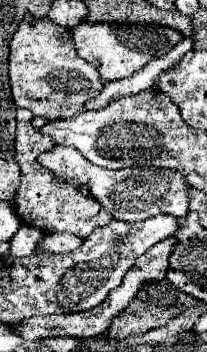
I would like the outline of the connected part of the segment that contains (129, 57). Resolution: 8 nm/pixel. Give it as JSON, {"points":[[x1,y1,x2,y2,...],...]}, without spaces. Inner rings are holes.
{"points":[[83,22,71,30,75,48,79,56,93,64,103,80,113,82,131,76,135,70,139,70,143,64,147,64,153,58,159,58,167,54,183,36,169,28,159,24,117,24,117,22]]}

